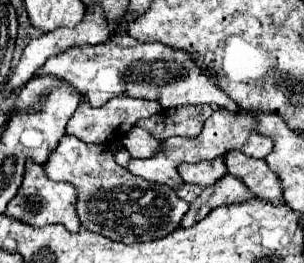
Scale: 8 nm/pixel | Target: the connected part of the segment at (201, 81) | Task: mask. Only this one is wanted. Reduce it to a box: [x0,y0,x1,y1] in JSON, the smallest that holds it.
[34,35,240,111]

